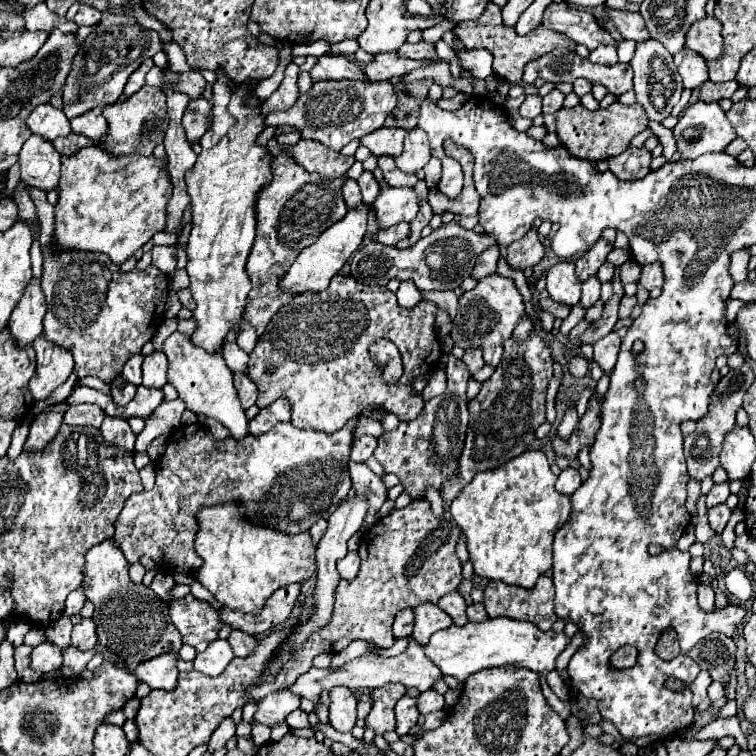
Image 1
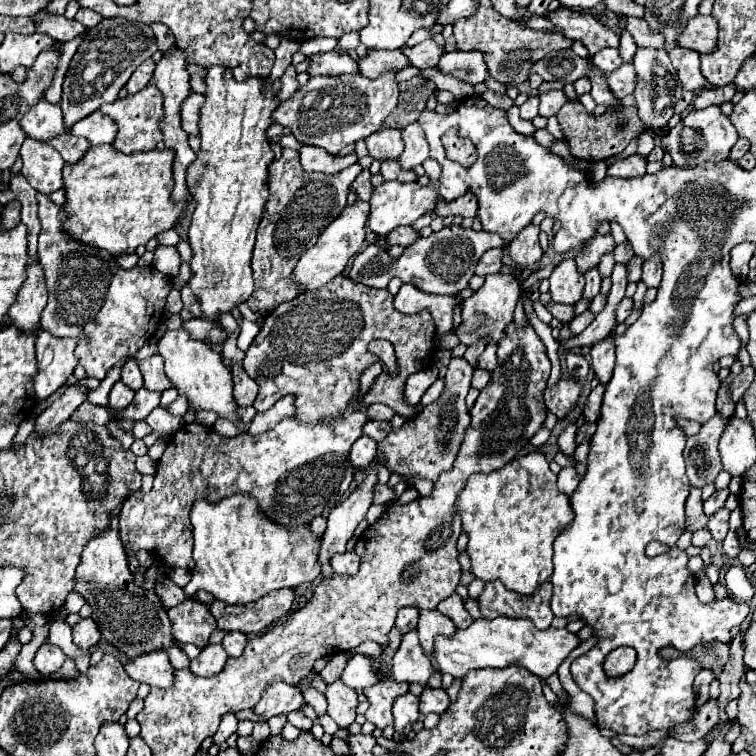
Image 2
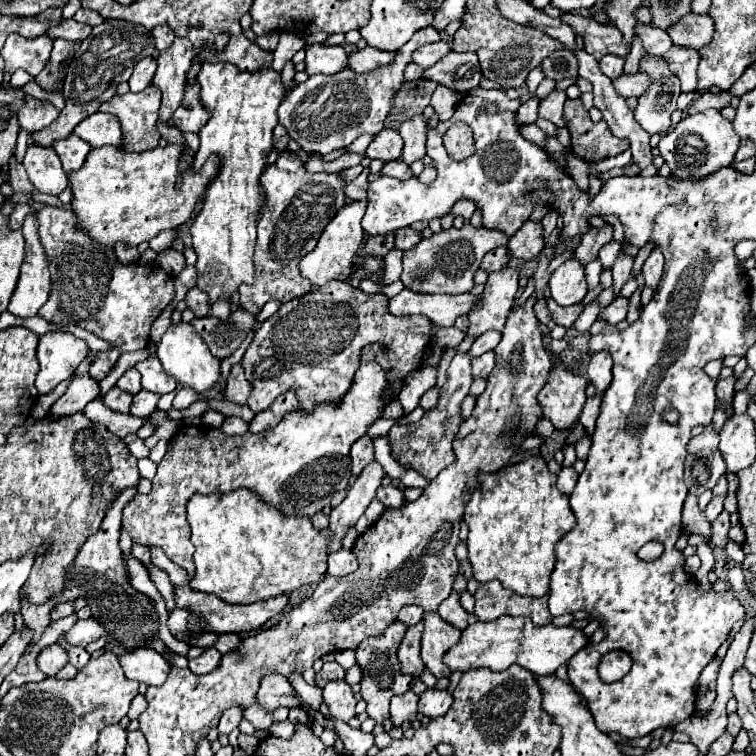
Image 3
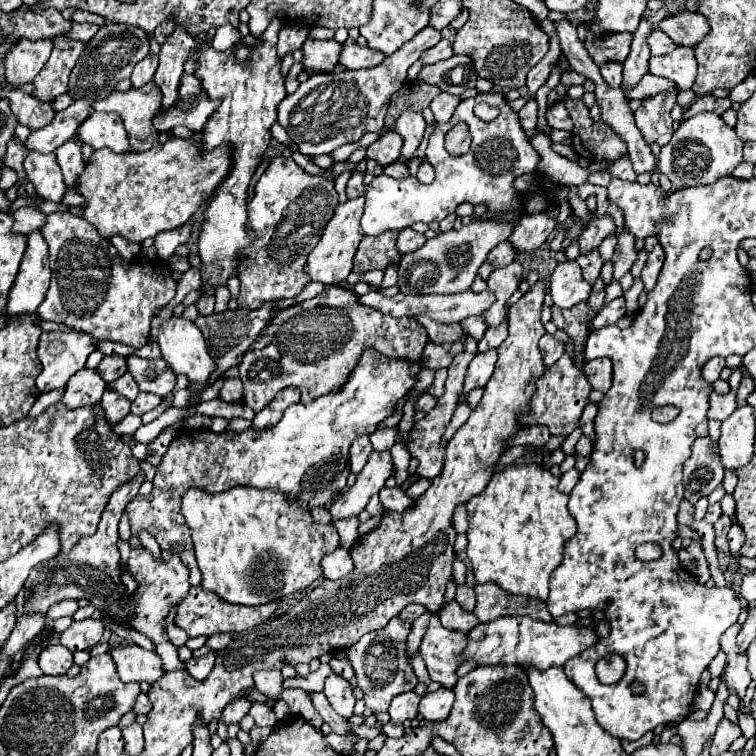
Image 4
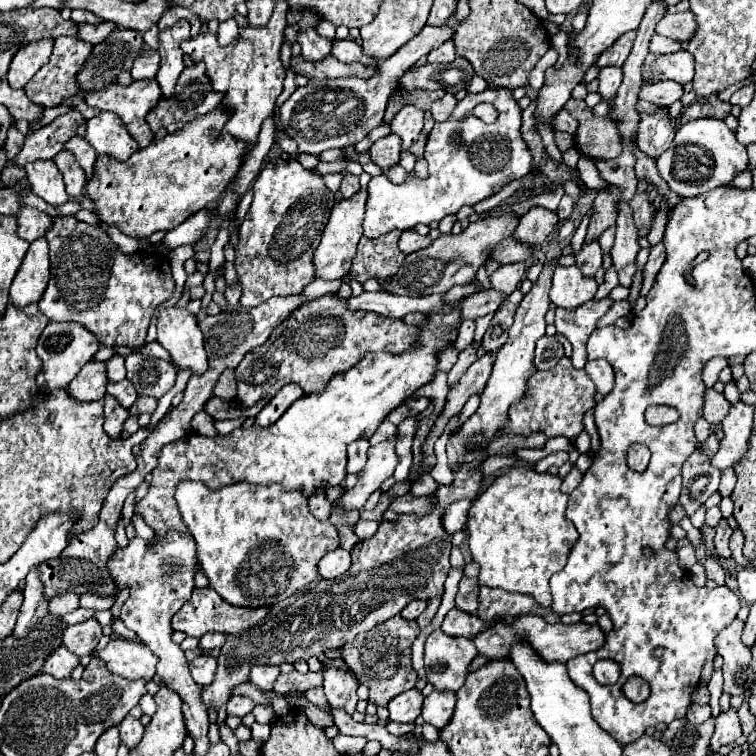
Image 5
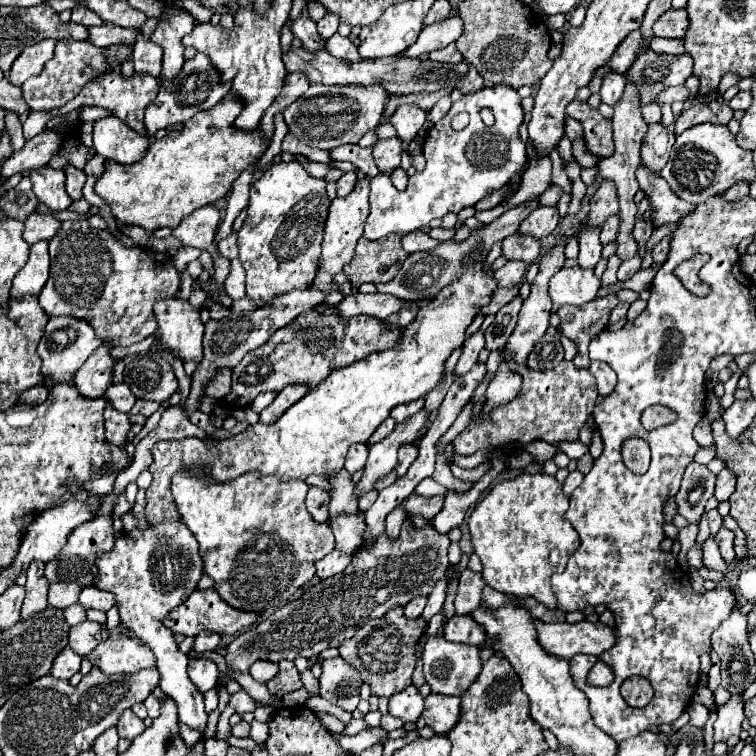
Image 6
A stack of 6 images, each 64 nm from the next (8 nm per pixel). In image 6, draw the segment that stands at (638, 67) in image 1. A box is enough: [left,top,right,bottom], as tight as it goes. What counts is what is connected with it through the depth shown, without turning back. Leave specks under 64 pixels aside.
[642,122,675,172]

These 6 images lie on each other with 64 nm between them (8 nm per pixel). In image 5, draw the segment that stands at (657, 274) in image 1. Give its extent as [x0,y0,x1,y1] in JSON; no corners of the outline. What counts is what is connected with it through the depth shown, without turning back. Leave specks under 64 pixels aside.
[640,242,666,296]

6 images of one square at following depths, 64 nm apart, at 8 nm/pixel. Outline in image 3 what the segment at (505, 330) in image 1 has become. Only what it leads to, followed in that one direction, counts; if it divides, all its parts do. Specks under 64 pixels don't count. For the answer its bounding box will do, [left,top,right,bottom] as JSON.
[466,268,518,378]

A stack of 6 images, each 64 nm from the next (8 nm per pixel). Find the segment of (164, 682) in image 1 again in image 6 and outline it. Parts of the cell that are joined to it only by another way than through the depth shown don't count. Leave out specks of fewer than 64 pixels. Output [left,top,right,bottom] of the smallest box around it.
[88,632,156,674]

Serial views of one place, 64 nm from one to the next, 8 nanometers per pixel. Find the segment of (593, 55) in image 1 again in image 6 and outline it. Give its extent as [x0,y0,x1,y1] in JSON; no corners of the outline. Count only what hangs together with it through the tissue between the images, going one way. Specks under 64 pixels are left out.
[600,72,626,106]

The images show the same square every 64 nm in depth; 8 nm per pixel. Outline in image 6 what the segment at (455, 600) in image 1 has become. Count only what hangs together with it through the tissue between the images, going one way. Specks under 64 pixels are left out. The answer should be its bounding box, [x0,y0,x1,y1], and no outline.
[444,614,486,644]

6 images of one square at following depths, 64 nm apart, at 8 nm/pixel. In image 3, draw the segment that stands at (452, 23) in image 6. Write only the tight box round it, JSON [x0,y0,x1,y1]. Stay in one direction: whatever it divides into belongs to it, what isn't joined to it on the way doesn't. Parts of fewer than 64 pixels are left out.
[278,26,442,154]

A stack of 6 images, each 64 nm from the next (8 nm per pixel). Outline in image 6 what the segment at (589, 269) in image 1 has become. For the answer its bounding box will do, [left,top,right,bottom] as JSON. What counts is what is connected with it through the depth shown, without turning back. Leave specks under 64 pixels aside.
[588,180,618,228]

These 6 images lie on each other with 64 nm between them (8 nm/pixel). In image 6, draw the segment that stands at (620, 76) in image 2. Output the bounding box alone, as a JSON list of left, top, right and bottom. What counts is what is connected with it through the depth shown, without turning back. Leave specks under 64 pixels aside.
[656,86,690,104]

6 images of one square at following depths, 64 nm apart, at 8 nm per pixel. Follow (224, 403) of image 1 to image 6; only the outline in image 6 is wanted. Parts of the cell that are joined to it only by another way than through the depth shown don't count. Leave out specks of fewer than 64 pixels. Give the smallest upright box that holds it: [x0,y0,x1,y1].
[154,298,204,364]

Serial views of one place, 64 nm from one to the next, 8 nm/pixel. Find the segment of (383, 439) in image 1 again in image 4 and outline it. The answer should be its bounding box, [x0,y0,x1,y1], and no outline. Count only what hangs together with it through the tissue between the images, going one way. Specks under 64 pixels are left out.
[396,352,474,480]

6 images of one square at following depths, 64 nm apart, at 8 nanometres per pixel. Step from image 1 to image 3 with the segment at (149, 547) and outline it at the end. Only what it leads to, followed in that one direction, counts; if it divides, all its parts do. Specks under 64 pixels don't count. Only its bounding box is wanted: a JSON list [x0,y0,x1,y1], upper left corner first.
[122,348,386,572]

